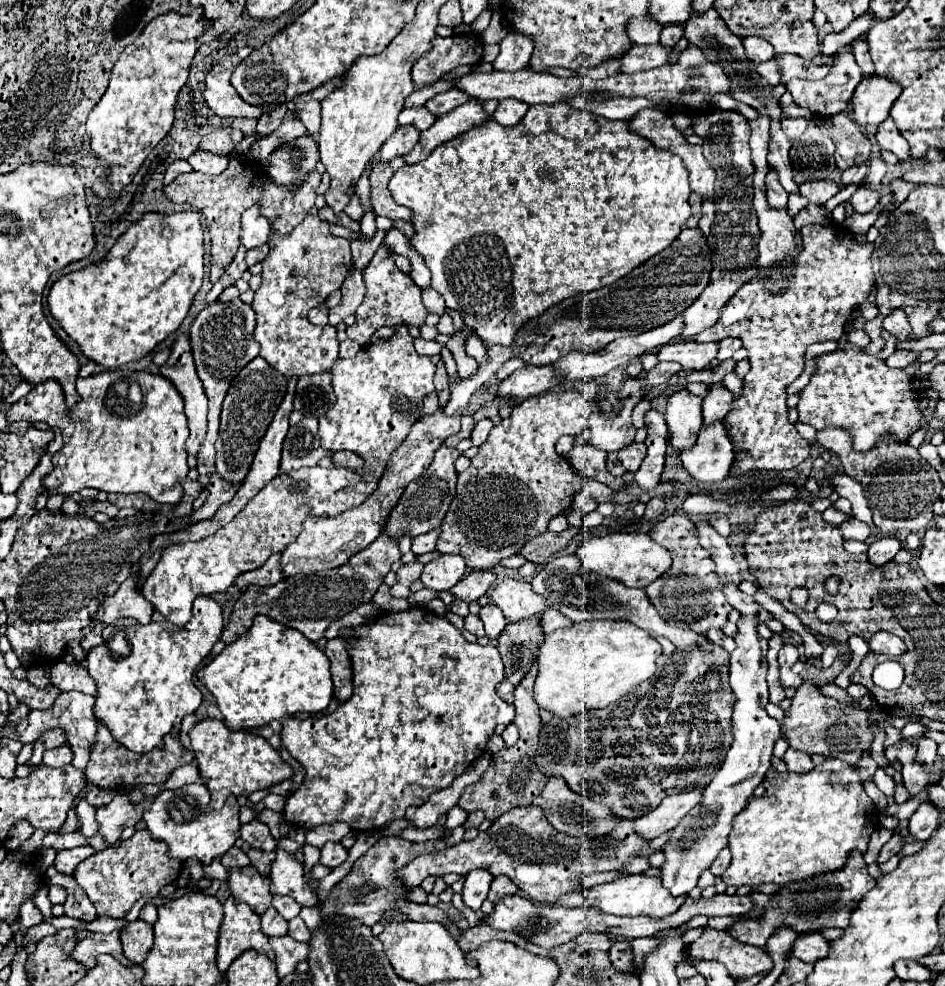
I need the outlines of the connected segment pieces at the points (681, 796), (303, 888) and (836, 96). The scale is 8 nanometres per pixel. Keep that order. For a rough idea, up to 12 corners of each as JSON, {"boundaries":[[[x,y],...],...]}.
{"boundaries":[[[703,789],[665,797],[633,829],[643,839],[675,829],[703,801]],[[277,849],[271,865],[271,893],[289,895],[313,907],[317,893],[305,881],[291,853]],[[849,47],[819,81],[785,87],[799,107],[829,117],[849,107],[863,79]]]}

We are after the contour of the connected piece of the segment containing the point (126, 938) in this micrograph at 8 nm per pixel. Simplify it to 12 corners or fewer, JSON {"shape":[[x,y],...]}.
{"shape":[[141,919],[121,929],[123,955],[143,963],[153,927]]}

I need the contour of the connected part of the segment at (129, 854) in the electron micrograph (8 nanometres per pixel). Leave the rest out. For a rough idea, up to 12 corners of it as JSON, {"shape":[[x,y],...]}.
{"shape":[[147,829],[73,873],[99,917],[175,883],[183,861]]}

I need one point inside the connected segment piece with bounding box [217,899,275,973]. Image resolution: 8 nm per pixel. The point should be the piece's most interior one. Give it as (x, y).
(241, 930)

